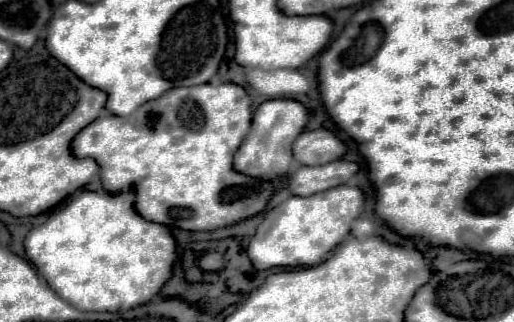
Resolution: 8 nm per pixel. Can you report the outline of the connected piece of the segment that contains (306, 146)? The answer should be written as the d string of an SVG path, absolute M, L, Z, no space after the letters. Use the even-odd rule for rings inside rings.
M329 129L303 131L293 145L293 157L301 165L325 165L345 153L343 141Z

